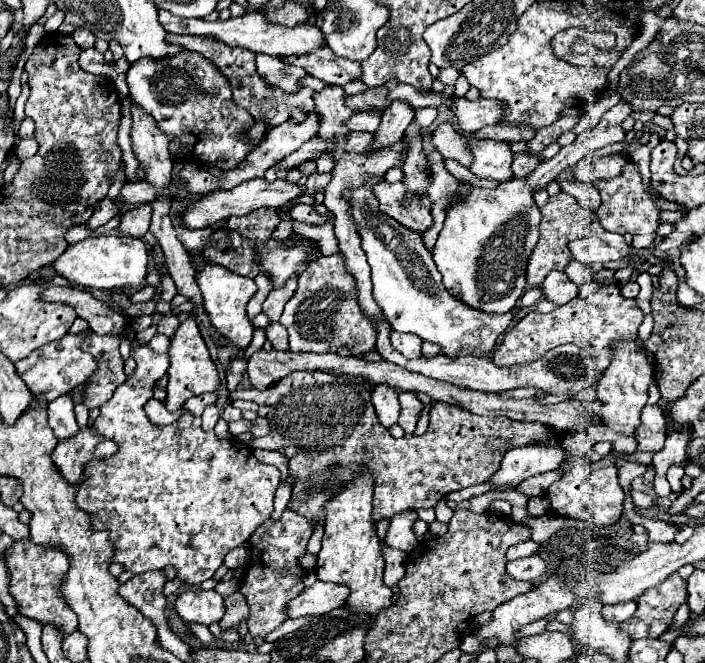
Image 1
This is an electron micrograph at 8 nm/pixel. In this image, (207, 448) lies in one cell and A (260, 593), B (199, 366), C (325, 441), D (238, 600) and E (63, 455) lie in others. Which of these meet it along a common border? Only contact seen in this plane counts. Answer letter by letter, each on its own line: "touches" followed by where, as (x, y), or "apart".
A: touches (256, 529)
B: touches (168, 363)
C: touches (249, 445)
D: apart
E: touches (99, 459)

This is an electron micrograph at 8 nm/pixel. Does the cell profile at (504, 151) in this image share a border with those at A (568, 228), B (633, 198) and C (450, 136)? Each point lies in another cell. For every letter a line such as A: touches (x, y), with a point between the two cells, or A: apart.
A: apart
B: apart
C: touches (469, 153)

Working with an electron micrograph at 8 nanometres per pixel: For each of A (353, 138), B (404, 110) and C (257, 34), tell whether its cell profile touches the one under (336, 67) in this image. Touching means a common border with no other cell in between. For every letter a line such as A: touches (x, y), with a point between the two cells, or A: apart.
A: apart
B: apart
C: touches (302, 54)

